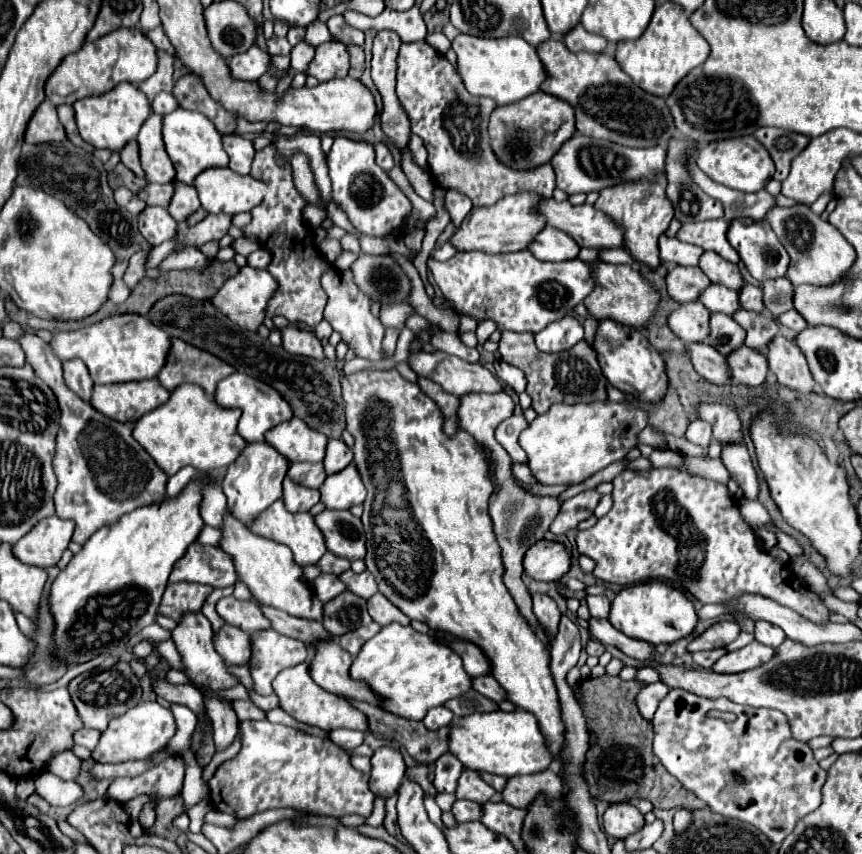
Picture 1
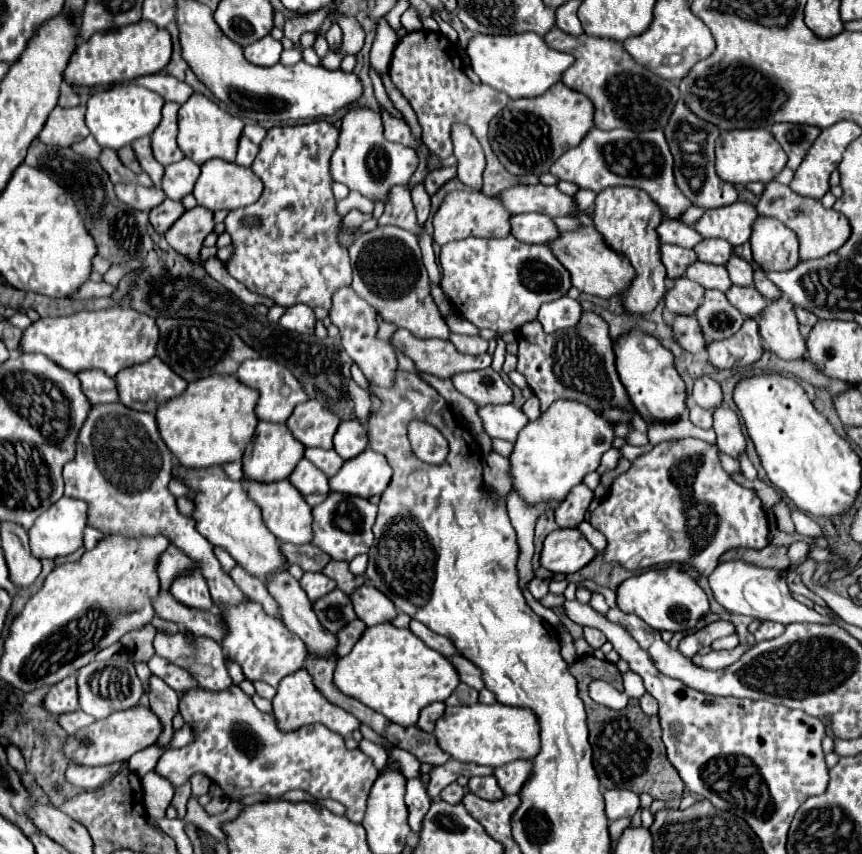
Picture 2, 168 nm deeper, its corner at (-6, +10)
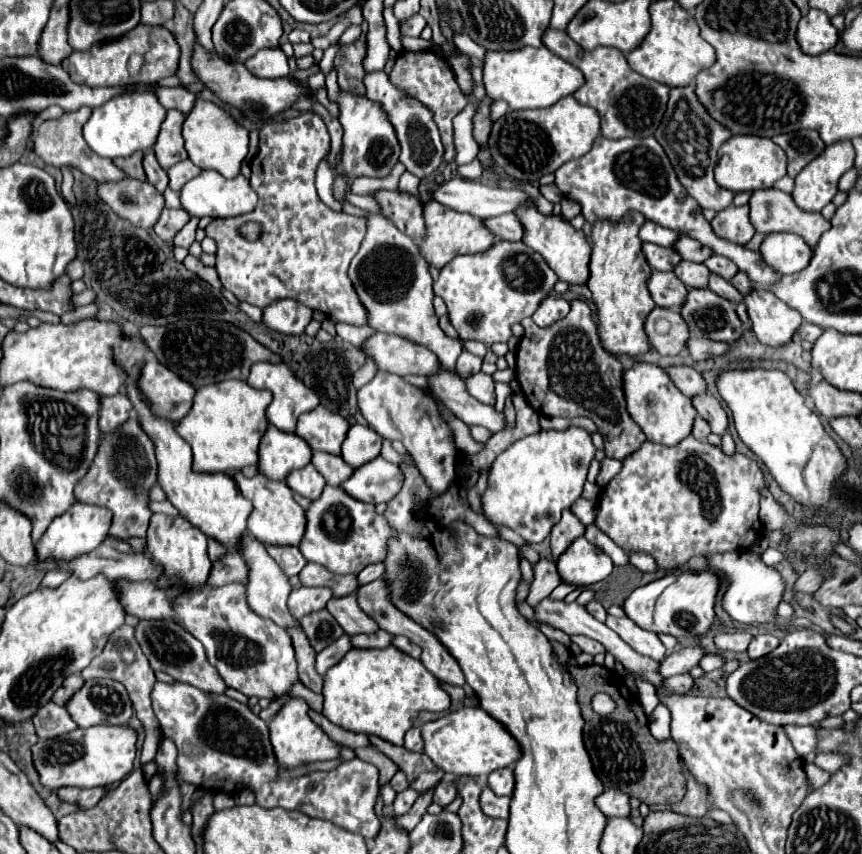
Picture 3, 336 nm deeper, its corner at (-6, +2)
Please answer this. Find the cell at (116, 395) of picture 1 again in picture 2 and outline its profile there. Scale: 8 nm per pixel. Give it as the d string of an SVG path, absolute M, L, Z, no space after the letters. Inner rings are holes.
M158 356L144 364L124 368L118 376L120 402L138 412L156 412L156 408L180 396L188 382L170 370Z

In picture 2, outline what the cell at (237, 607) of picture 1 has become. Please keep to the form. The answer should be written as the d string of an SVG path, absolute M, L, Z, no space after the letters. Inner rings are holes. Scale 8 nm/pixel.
M122 402L92 406L78 436L76 458L64 466L66 496L86 500L90 506L88 526L104 534L124 534L128 538L166 534L172 546L176 544L176 548L200 566L200 574L206 578L216 604L248 600L240 588L232 584L232 578L224 574L212 552L212 544L196 532L194 520L178 512L176 500L168 492L172 466L172 452L160 438L154 414L130 410Z

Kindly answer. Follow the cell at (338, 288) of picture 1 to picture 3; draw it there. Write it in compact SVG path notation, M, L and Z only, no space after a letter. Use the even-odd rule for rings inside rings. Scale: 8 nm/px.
M378 370L378 374L358 392L358 408L362 416L368 420L368 424L382 438L400 440L406 446L408 454L414 458L420 474L424 476L426 484L432 488L434 494L444 494L448 490L448 484L454 478L458 450L452 440L452 430L438 414L438 408L430 396L406 384L400 376Z

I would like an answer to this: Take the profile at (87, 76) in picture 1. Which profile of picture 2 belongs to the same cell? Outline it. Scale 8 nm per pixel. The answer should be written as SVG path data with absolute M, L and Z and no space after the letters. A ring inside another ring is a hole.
M140 20L124 28L98 32L88 42L82 42L72 52L64 70L68 84L96 86L96 84L126 84L134 78L154 74L166 68L172 54L172 38L166 28L158 28L154 22Z

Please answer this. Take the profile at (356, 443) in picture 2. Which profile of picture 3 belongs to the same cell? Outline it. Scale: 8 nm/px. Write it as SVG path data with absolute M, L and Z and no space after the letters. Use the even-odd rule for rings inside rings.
M354 424L342 444L342 458L348 466L360 468L362 464L374 460L380 454L380 446L382 438L370 426Z

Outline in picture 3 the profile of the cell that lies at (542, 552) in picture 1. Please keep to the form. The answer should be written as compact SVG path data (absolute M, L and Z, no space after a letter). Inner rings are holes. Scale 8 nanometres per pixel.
M584 536L576 538L558 558L556 568L562 582L572 586L590 586L608 578L614 564L612 560L590 544Z

